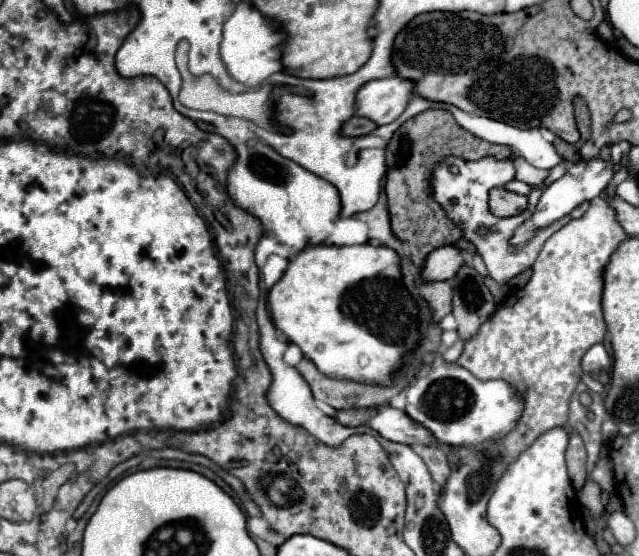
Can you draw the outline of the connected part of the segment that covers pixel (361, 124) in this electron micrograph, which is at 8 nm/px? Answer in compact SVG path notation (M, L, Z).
M353 116L351 120L347 120L347 122L343 124L341 136L347 136L347 138L359 138L359 136L371 134L375 128L377 128L375 122L367 120L367 118L361 118L361 116Z

